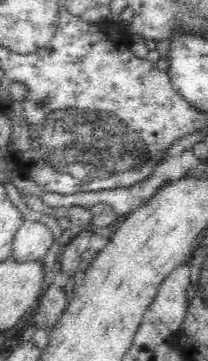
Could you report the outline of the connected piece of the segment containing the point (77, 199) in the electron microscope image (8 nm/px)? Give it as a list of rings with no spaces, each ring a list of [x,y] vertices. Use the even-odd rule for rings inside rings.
[[[148,175],[140,183],[132,184],[132,187],[118,187],[118,189],[108,189],[104,191],[84,191],[84,193],[74,193],[74,195],[62,195],[61,193],[44,192],[39,198],[49,207],[65,208],[68,206],[82,206],[91,208],[98,203],[106,203],[112,207],[117,217],[124,217],[132,213],[142,205],[142,201],[147,201],[152,194],[162,186],[170,183],[168,177]]]

